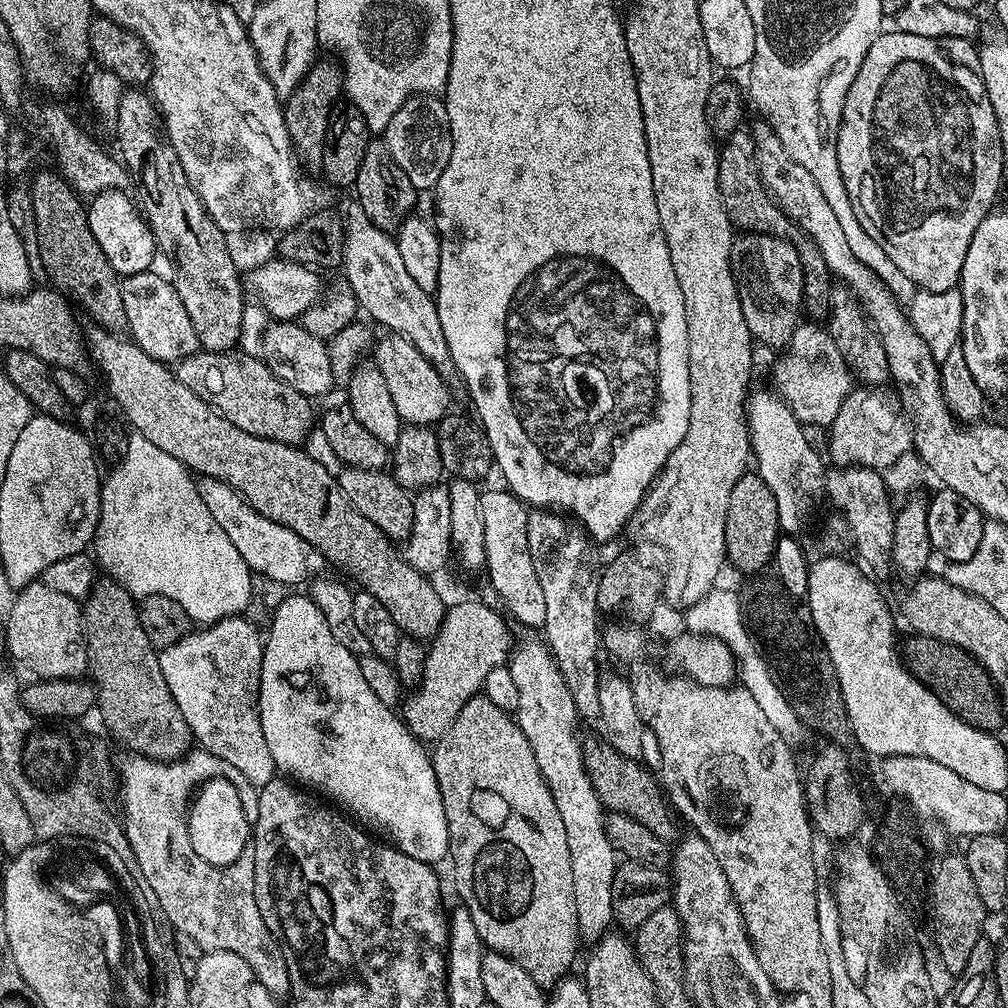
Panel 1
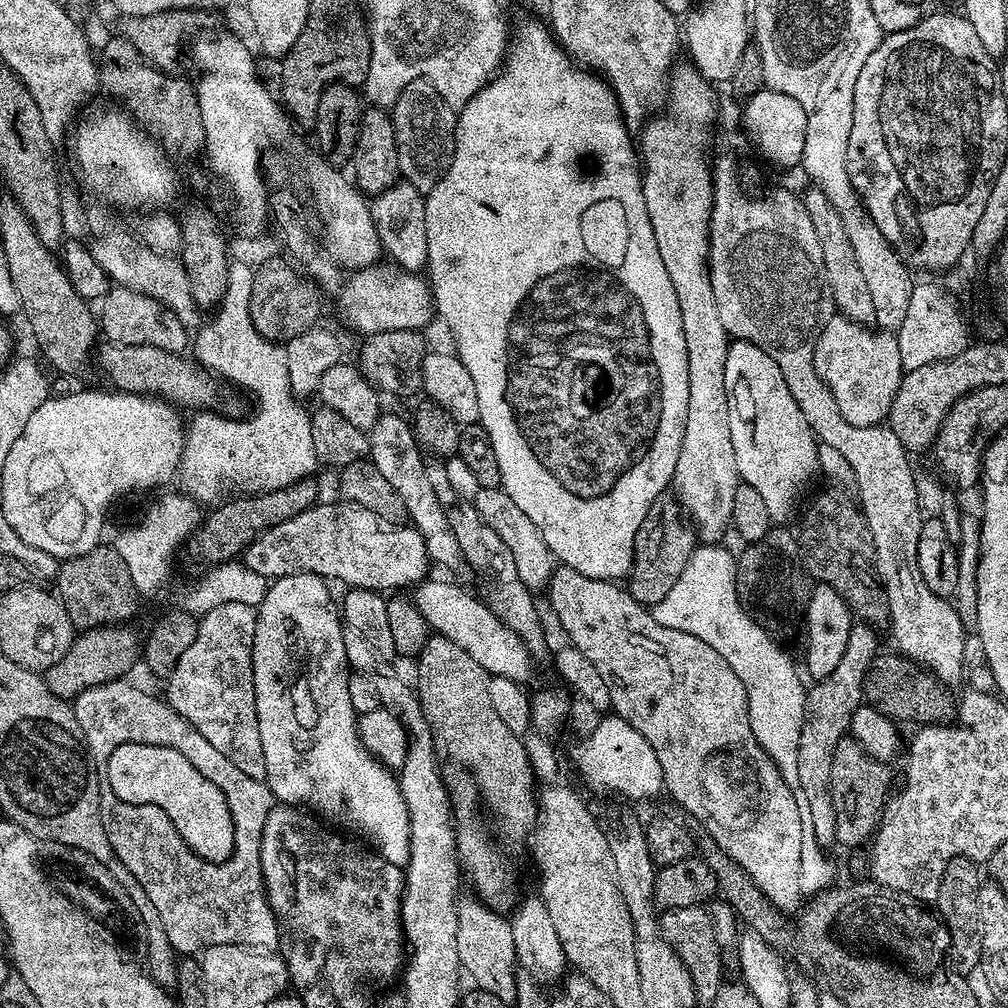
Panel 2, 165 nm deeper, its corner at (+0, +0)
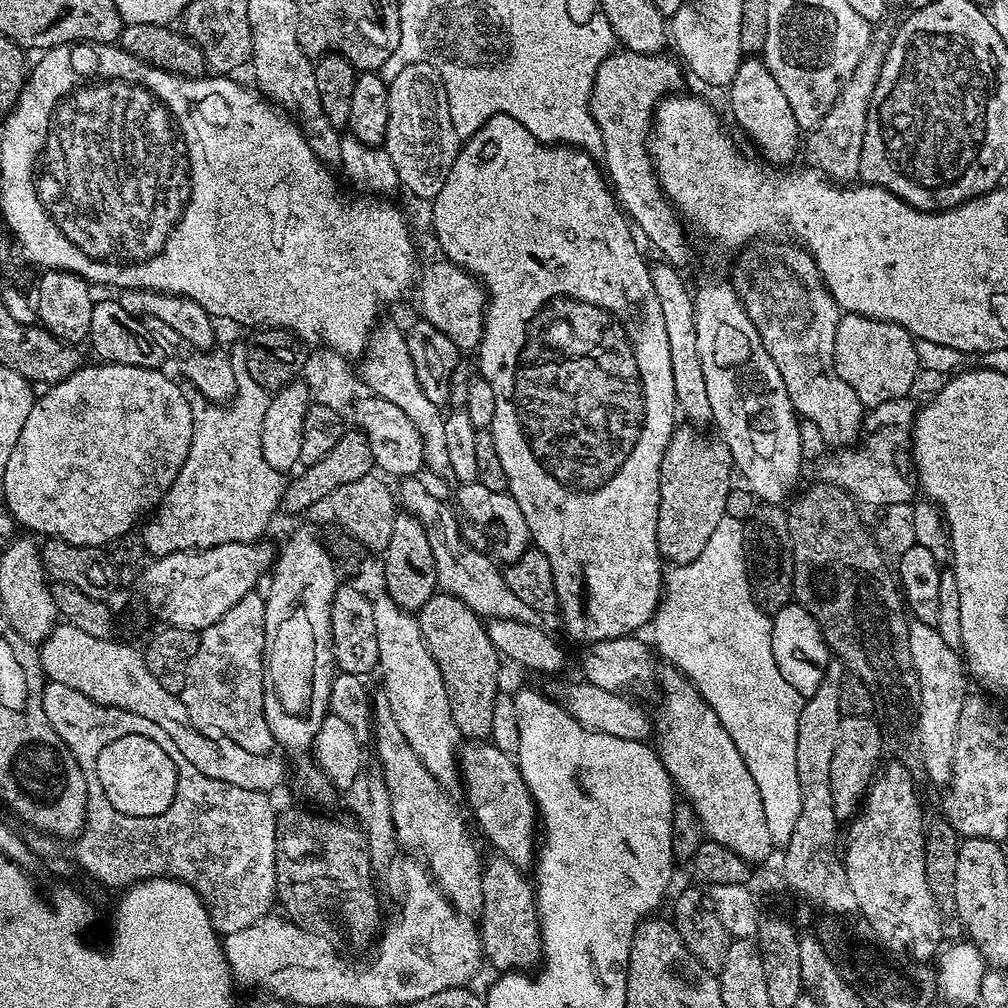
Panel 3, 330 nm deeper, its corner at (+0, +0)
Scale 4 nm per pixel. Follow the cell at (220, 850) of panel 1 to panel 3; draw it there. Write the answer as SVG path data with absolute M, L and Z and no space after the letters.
M142 734L114 738L114 742L97 752L96 780L102 782L110 806L127 816L162 814L170 806L176 789L176 771L170 754L158 742L142 738Z

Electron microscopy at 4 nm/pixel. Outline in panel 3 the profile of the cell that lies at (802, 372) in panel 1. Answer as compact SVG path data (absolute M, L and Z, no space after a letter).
M851 314L841 315L838 322L838 334L834 338L834 358L836 359L836 372L858 394L865 406L881 404L894 398L902 398L909 395L913 390L912 383L916 380L916 372L921 371L918 354L916 353L917 341L902 326L882 322L865 316L854 316Z

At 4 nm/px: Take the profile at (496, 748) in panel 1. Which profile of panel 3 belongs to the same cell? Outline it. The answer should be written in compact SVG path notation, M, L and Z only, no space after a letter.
M439 590L432 595L430 602L426 602L426 606L420 608L418 619L422 630L422 638L434 658L434 662L438 662L438 670L442 670L442 678L446 682L446 690L450 698L450 710L454 714L454 726L458 726L461 737L472 742L490 737L494 698L498 691L496 675L500 672L502 657L496 651L494 642L490 642L490 634L485 621L477 612L470 610L470 606L466 606L466 602L462 602L462 598L454 598L454 594Z

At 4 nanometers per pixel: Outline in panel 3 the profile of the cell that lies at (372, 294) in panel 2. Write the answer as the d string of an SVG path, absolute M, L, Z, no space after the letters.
M439 258L433 264L428 264L419 269L418 279L414 285L414 296L416 292L416 308L423 319L432 323L435 328L442 330L446 338L456 343L461 353L468 354L471 350L479 349L480 340L484 337L484 313L486 311L486 289L477 277L464 268L453 264L447 258Z

